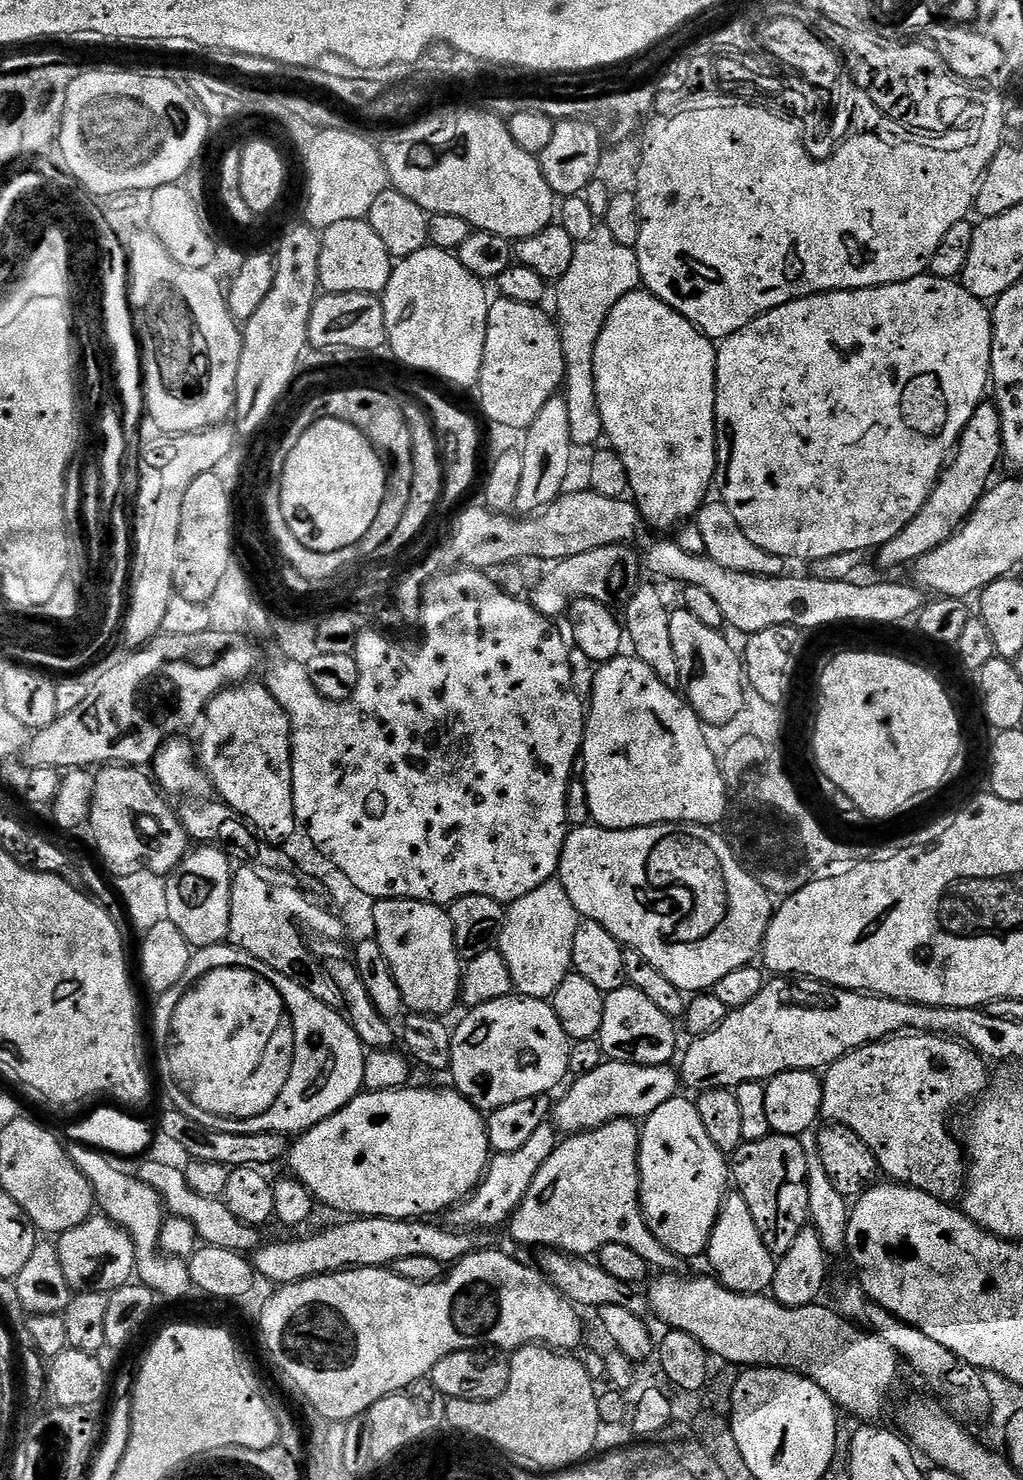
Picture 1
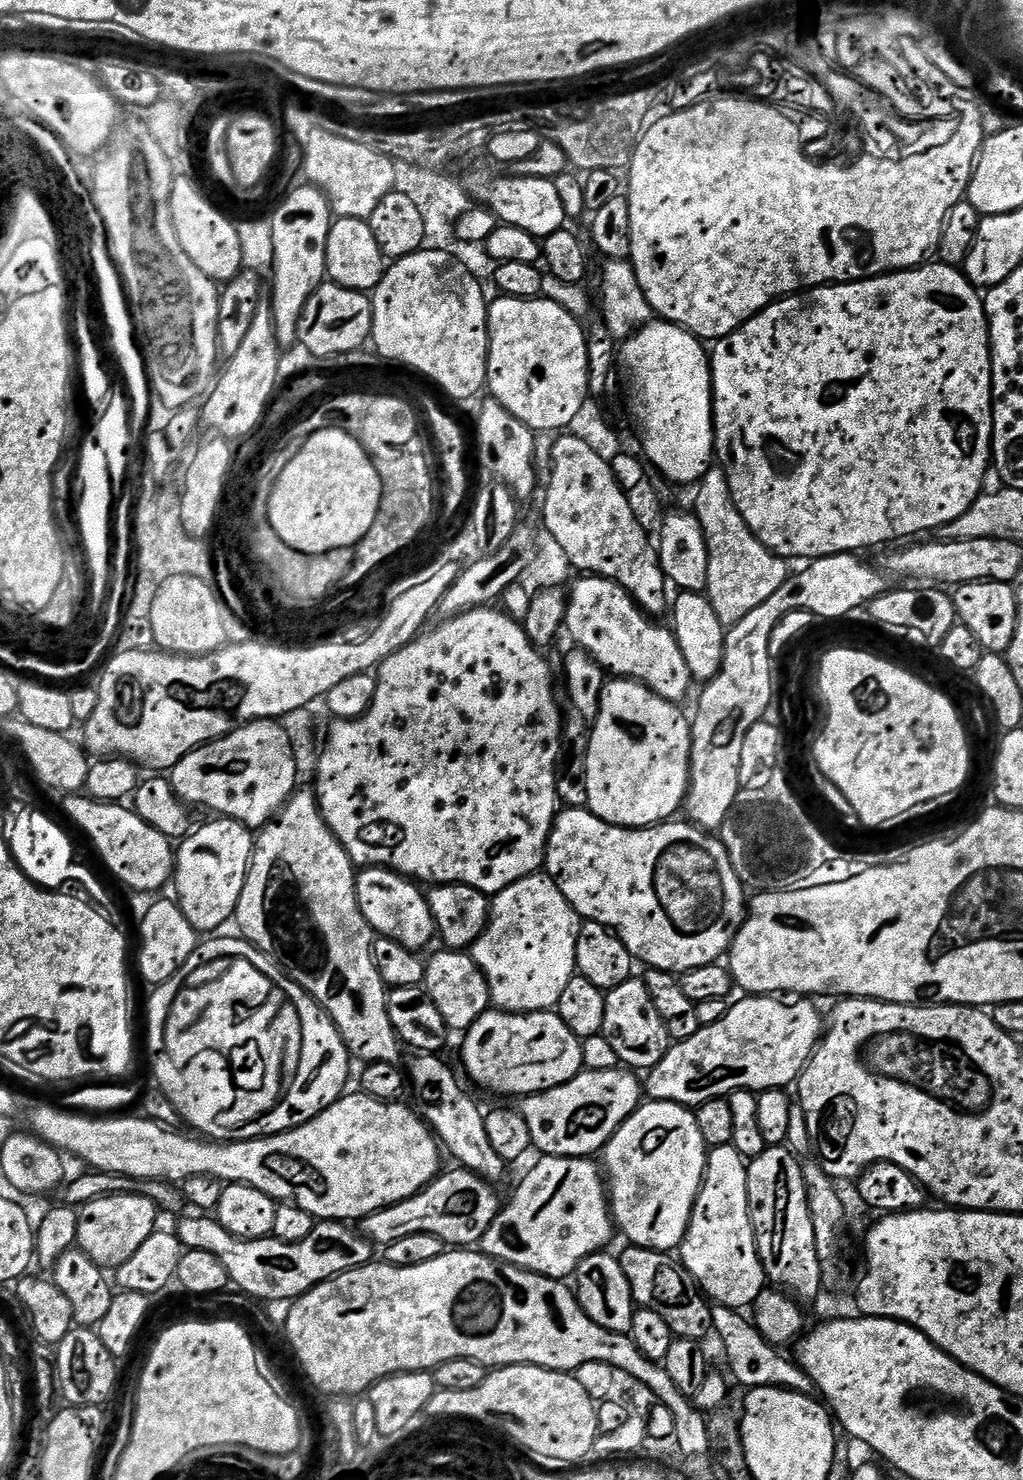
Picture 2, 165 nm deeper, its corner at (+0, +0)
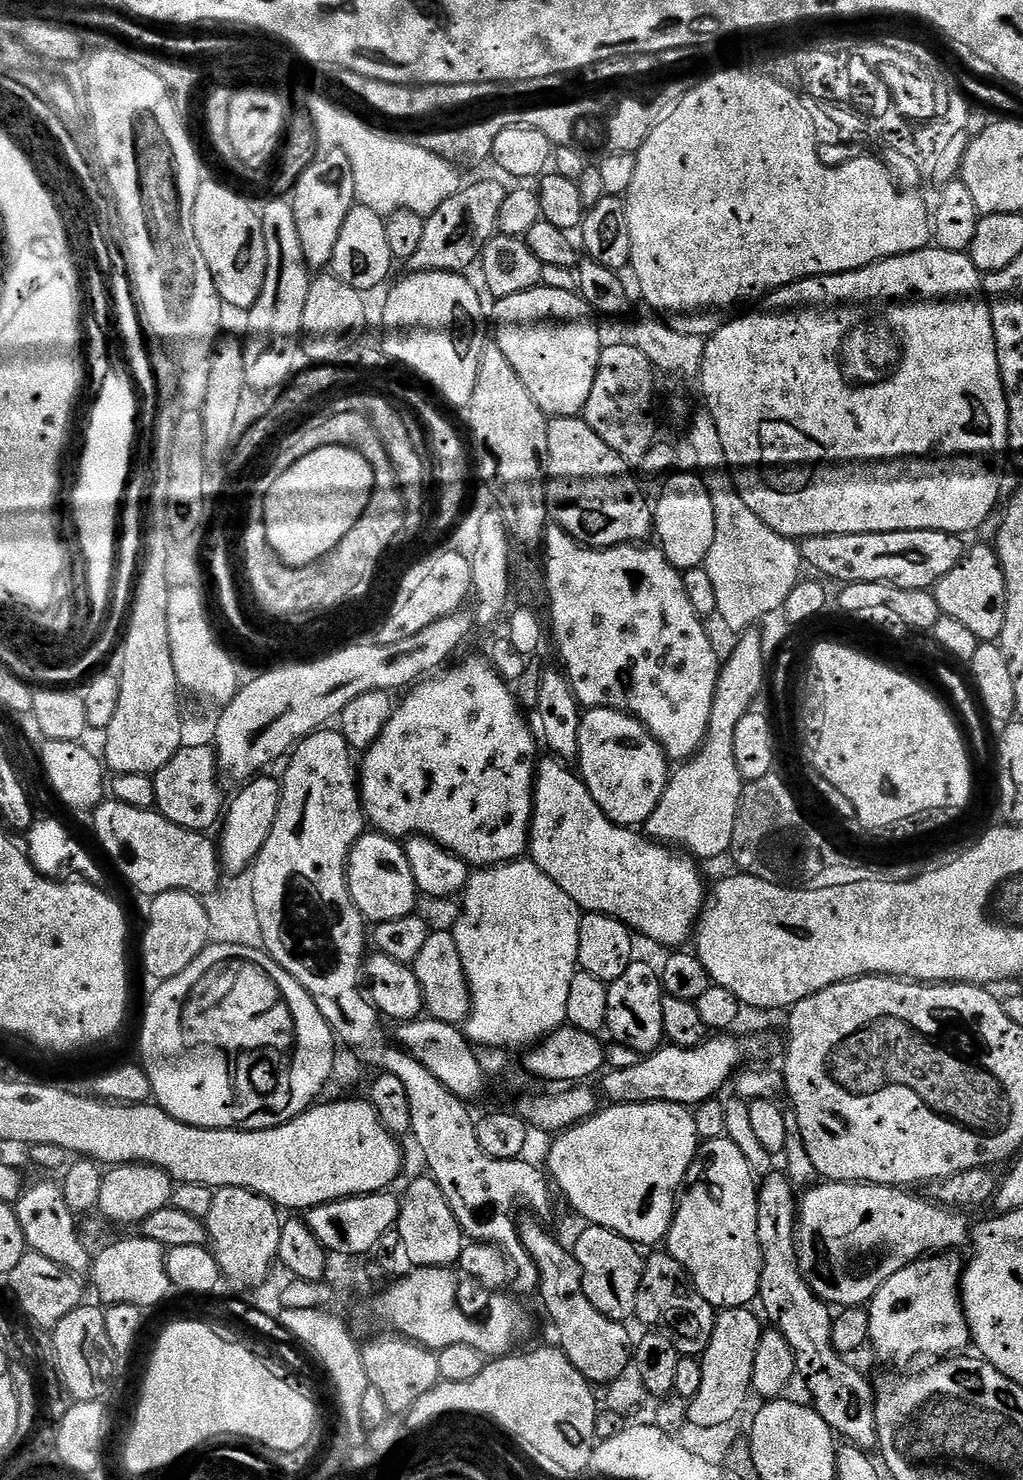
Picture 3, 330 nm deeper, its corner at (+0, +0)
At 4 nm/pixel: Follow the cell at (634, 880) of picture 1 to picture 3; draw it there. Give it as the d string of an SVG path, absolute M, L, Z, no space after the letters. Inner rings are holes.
M555 758L541 759L538 764L536 773L536 783L532 789L532 827L528 830L528 852L530 858L537 866L544 871L546 875L562 890L566 890L566 894L570 894L570 898L580 907L581 913L597 912L598 914L606 914L607 916L615 916L632 929L637 937L645 936L648 940L653 940L656 944L665 944L668 950L676 950L681 946L689 943L690 937L693 935L696 922L700 918L700 912L704 908L706 899L706 884L704 888L704 880L700 877L697 861L693 857L685 854L680 850L673 850L671 847L665 846L647 835L641 834L639 831L633 830L628 826L618 826L611 820L608 815L601 810L598 802L594 802L594 798L590 794L590 790L585 786L583 779L575 771L568 772L569 765L565 761Z

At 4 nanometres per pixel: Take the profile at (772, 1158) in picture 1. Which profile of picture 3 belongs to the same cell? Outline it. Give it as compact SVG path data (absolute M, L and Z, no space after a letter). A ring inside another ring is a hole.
M773 1174L769 1177L767 1177L767 1179L765 1179L763 1181L763 1183L761 1183L759 1185L758 1191L760 1194L760 1197L758 1198L758 1246L760 1247L760 1253L762 1254L762 1278L760 1279L760 1294L758 1297L758 1304L761 1304L762 1307L764 1307L764 1312L763 1315L766 1317L767 1320L767 1316L768 1315L768 1320L771 1325L771 1327L773 1329L775 1329L775 1331L780 1332L782 1334L782 1338L786 1338L786 1342L790 1342L790 1350L794 1350L794 1362L796 1363L796 1376L799 1377L799 1379L804 1379L804 1384L806 1387L808 1387L808 1392L810 1395L812 1395L812 1400L810 1399L810 1404L811 1407L816 1409L817 1414L824 1419L825 1422L828 1423L828 1425L832 1428L833 1433L835 1433L835 1435L837 1437L839 1437L839 1439L841 1441L847 1442L849 1445L852 1445L856 1448L860 1448L863 1450L872 1450L875 1449L878 1445L878 1430L876 1429L876 1419L874 1418L874 1410L876 1409L876 1396L874 1393L874 1388L873 1385L868 1385L867 1380L864 1378L863 1374L859 1372L858 1369L855 1368L854 1365L851 1364L850 1361L851 1359L845 1358L843 1355L841 1355L841 1353L837 1352L835 1346L832 1344L832 1321L834 1319L834 1312L833 1309L831 1307L829 1307L829 1305L825 1304L824 1300L822 1298L818 1298L818 1294L814 1294L814 1290L812 1289L812 1287L806 1282L806 1278L804 1277L804 1275L802 1274L802 1270L800 1269L800 1263L798 1262L798 1254L796 1253L796 1218L798 1215L798 1196L797 1193L792 1193L792 1190L794 1190L794 1184L792 1182L792 1180L790 1180L788 1178L788 1176L784 1175L784 1174Z

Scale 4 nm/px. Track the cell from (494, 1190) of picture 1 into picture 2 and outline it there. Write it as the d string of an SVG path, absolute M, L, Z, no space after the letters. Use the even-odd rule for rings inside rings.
M461 1166L453 1172L441 1171L424 1189L397 1204L386 1206L359 1221L363 1232L373 1245L387 1246L398 1238L410 1238L410 1234L434 1234L445 1246L476 1246L482 1234L490 1230L490 1222L500 1212L502 1196L495 1192L491 1183Z

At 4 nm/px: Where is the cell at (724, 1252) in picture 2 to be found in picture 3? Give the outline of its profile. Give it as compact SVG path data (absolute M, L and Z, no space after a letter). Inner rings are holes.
M727 1136L718 1138L717 1140L703 1141L696 1149L696 1157L688 1171L688 1179L679 1193L676 1202L676 1213L672 1219L672 1225L668 1231L666 1241L666 1251L669 1256L673 1256L684 1268L688 1274L688 1279L698 1290L698 1294L702 1294L702 1298L706 1298L706 1302L710 1302L712 1307L717 1310L725 1308L746 1308L749 1307L759 1297L760 1279L762 1278L762 1254L758 1246L758 1177L750 1170L750 1162L746 1162L746 1158L742 1155L742 1150L738 1150L738 1146L734 1146L734 1142L730 1142Z

